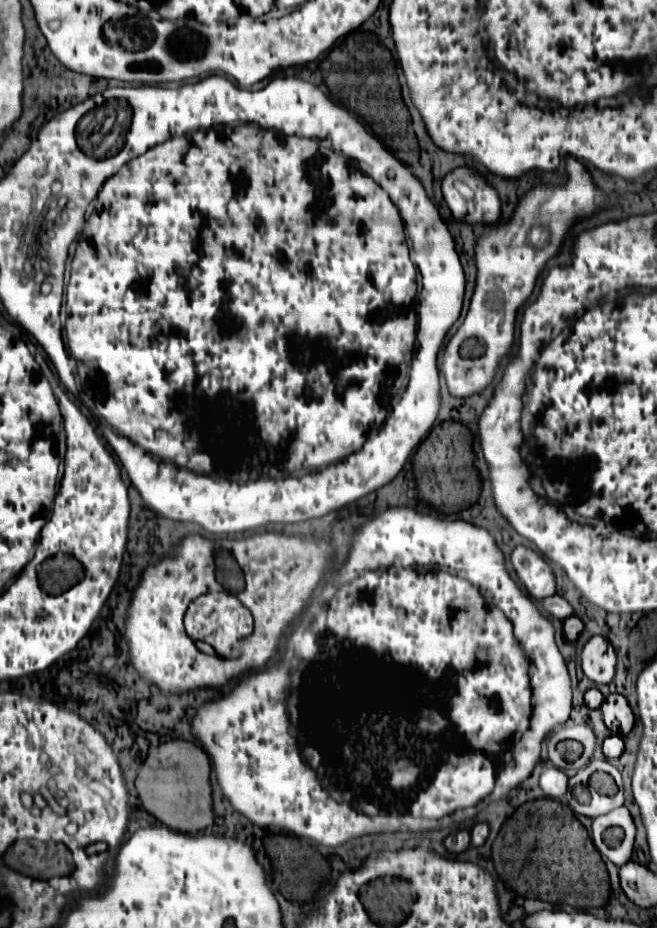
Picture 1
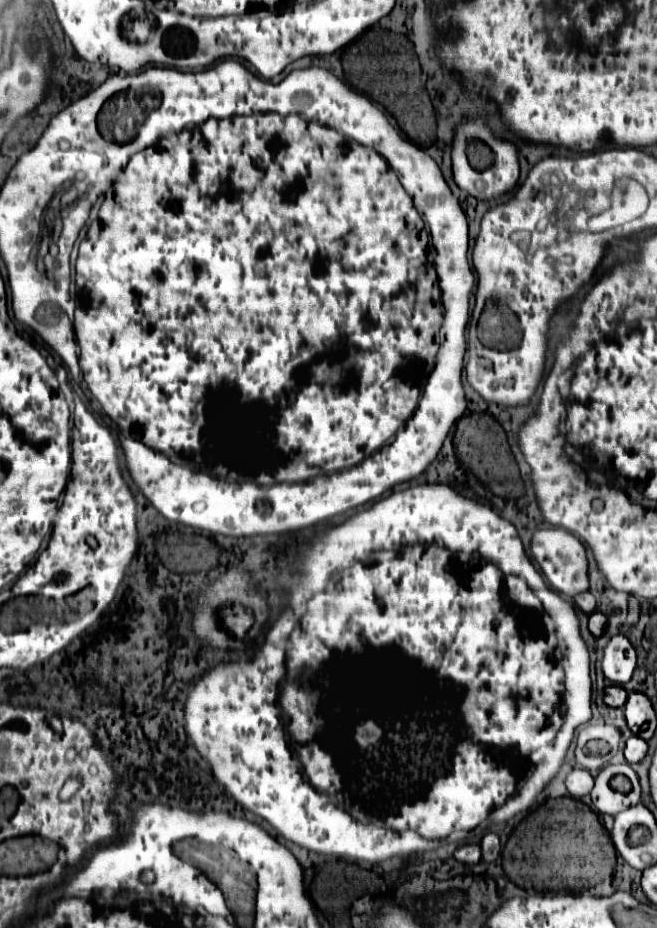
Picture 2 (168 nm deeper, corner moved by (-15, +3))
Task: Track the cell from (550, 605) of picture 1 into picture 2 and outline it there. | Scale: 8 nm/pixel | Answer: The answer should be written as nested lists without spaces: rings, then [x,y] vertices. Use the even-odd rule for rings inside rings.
[[[581,592],[575,596],[575,604],[585,612],[585,614],[593,614],[595,612],[595,598],[591,592]]]

